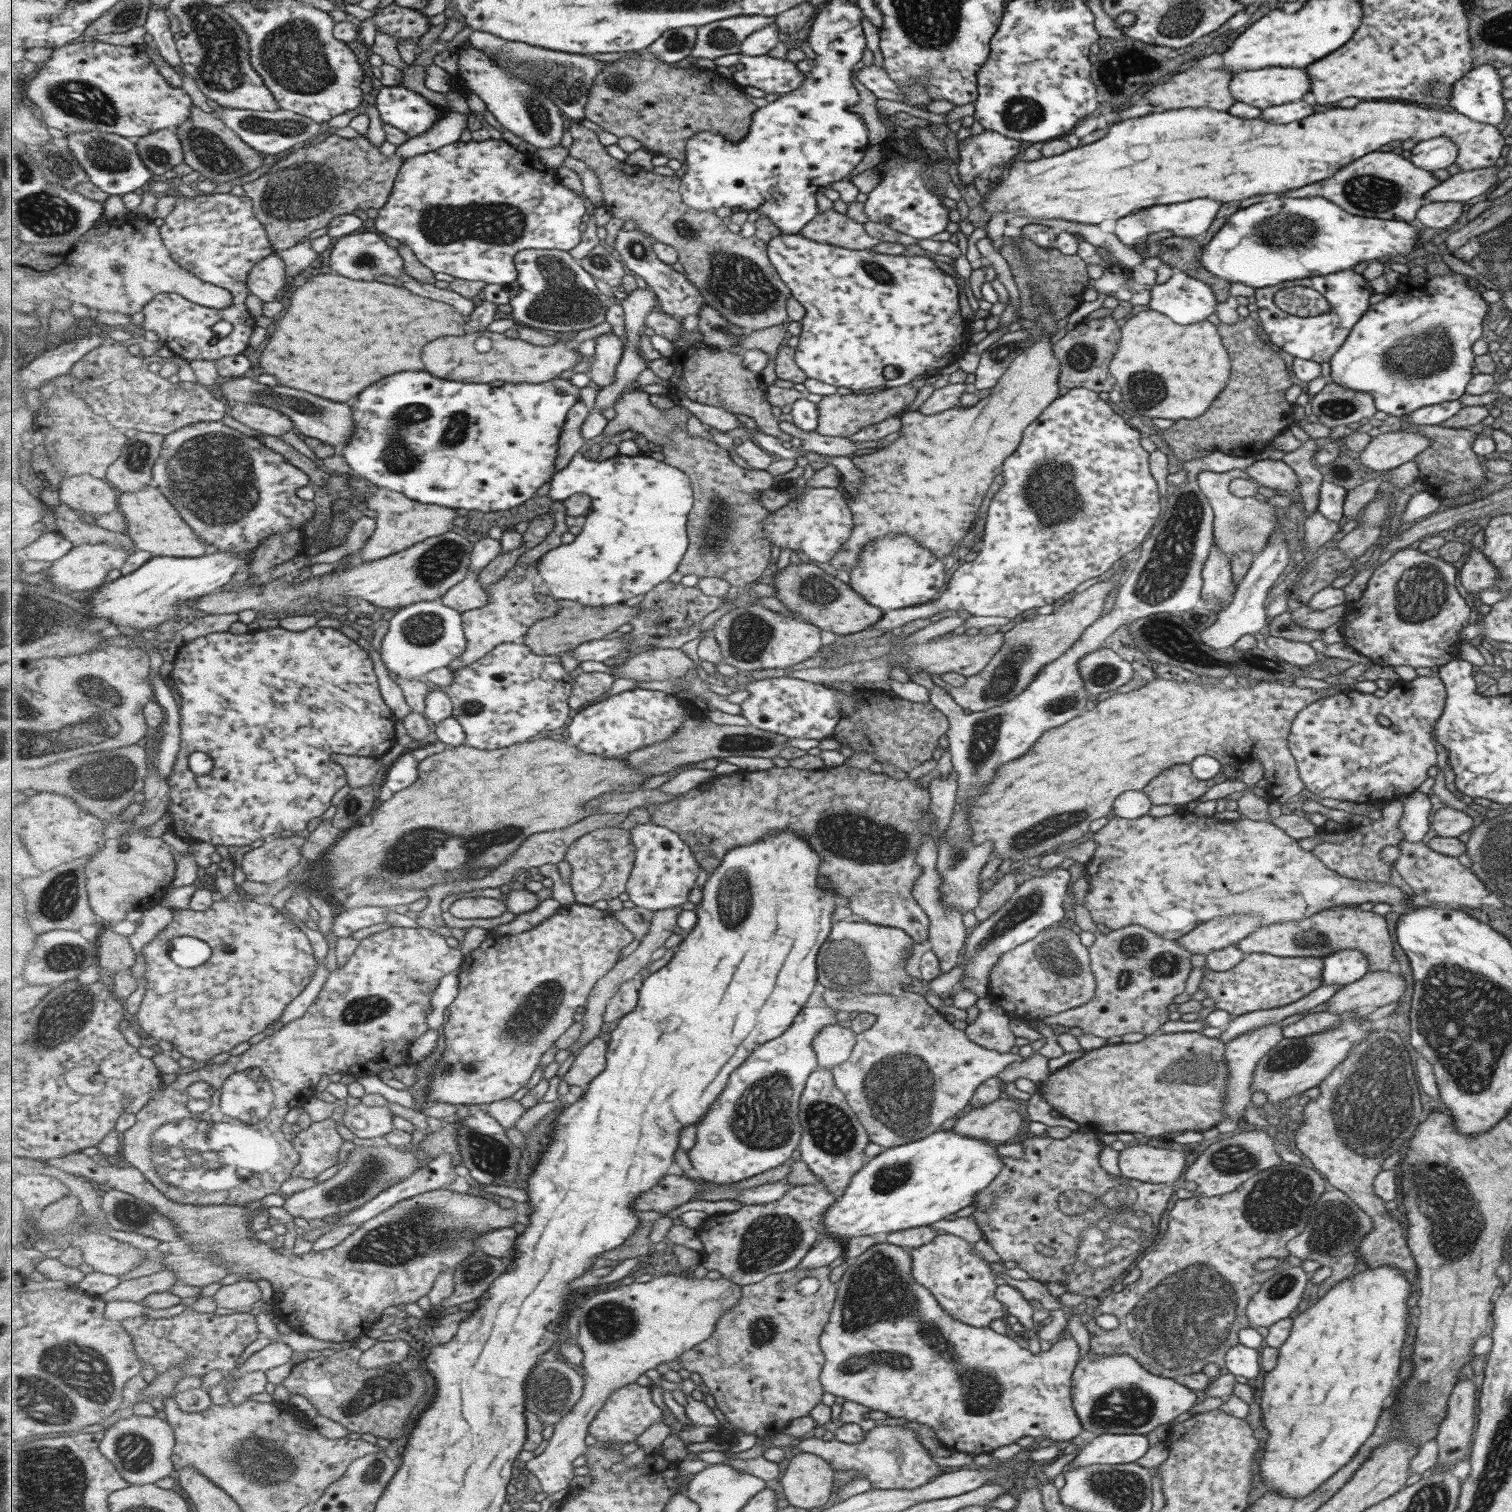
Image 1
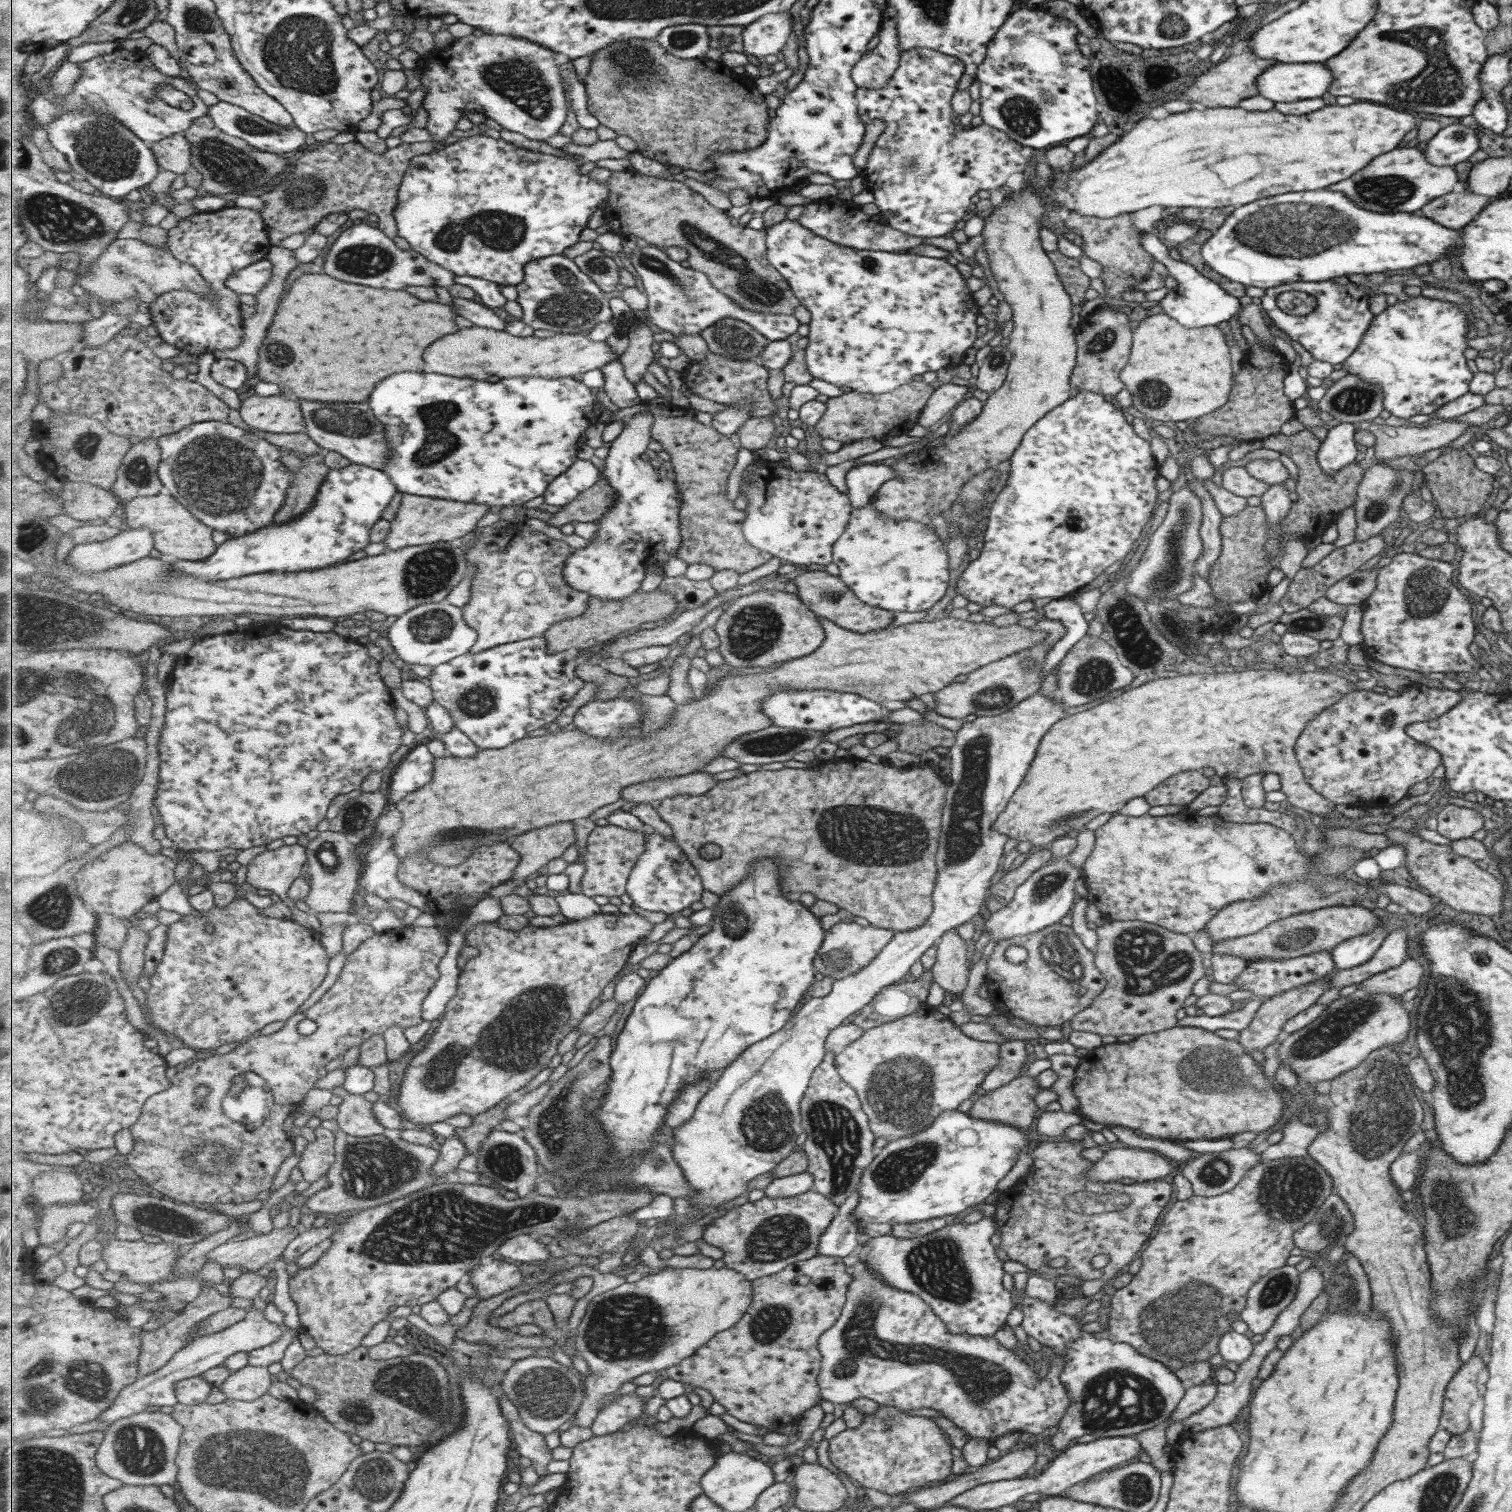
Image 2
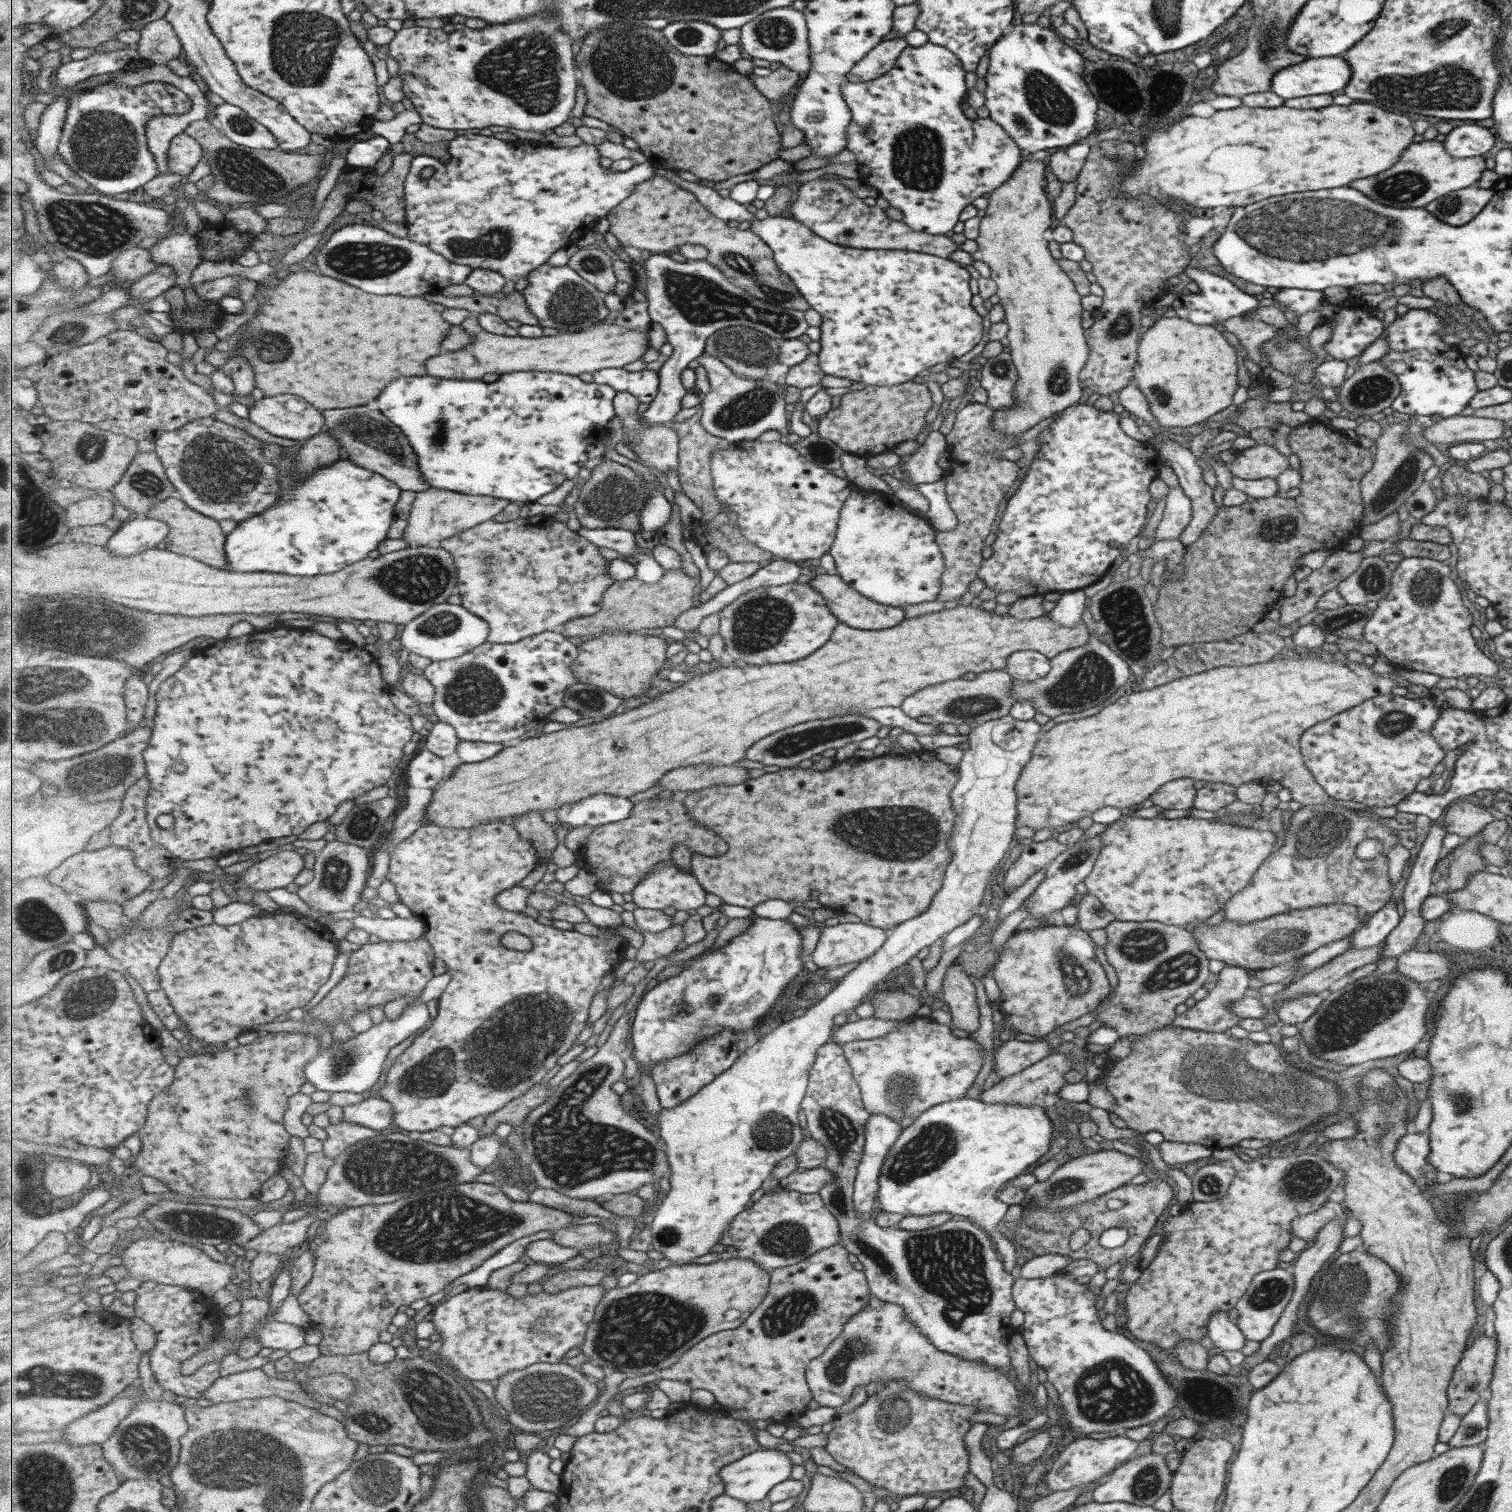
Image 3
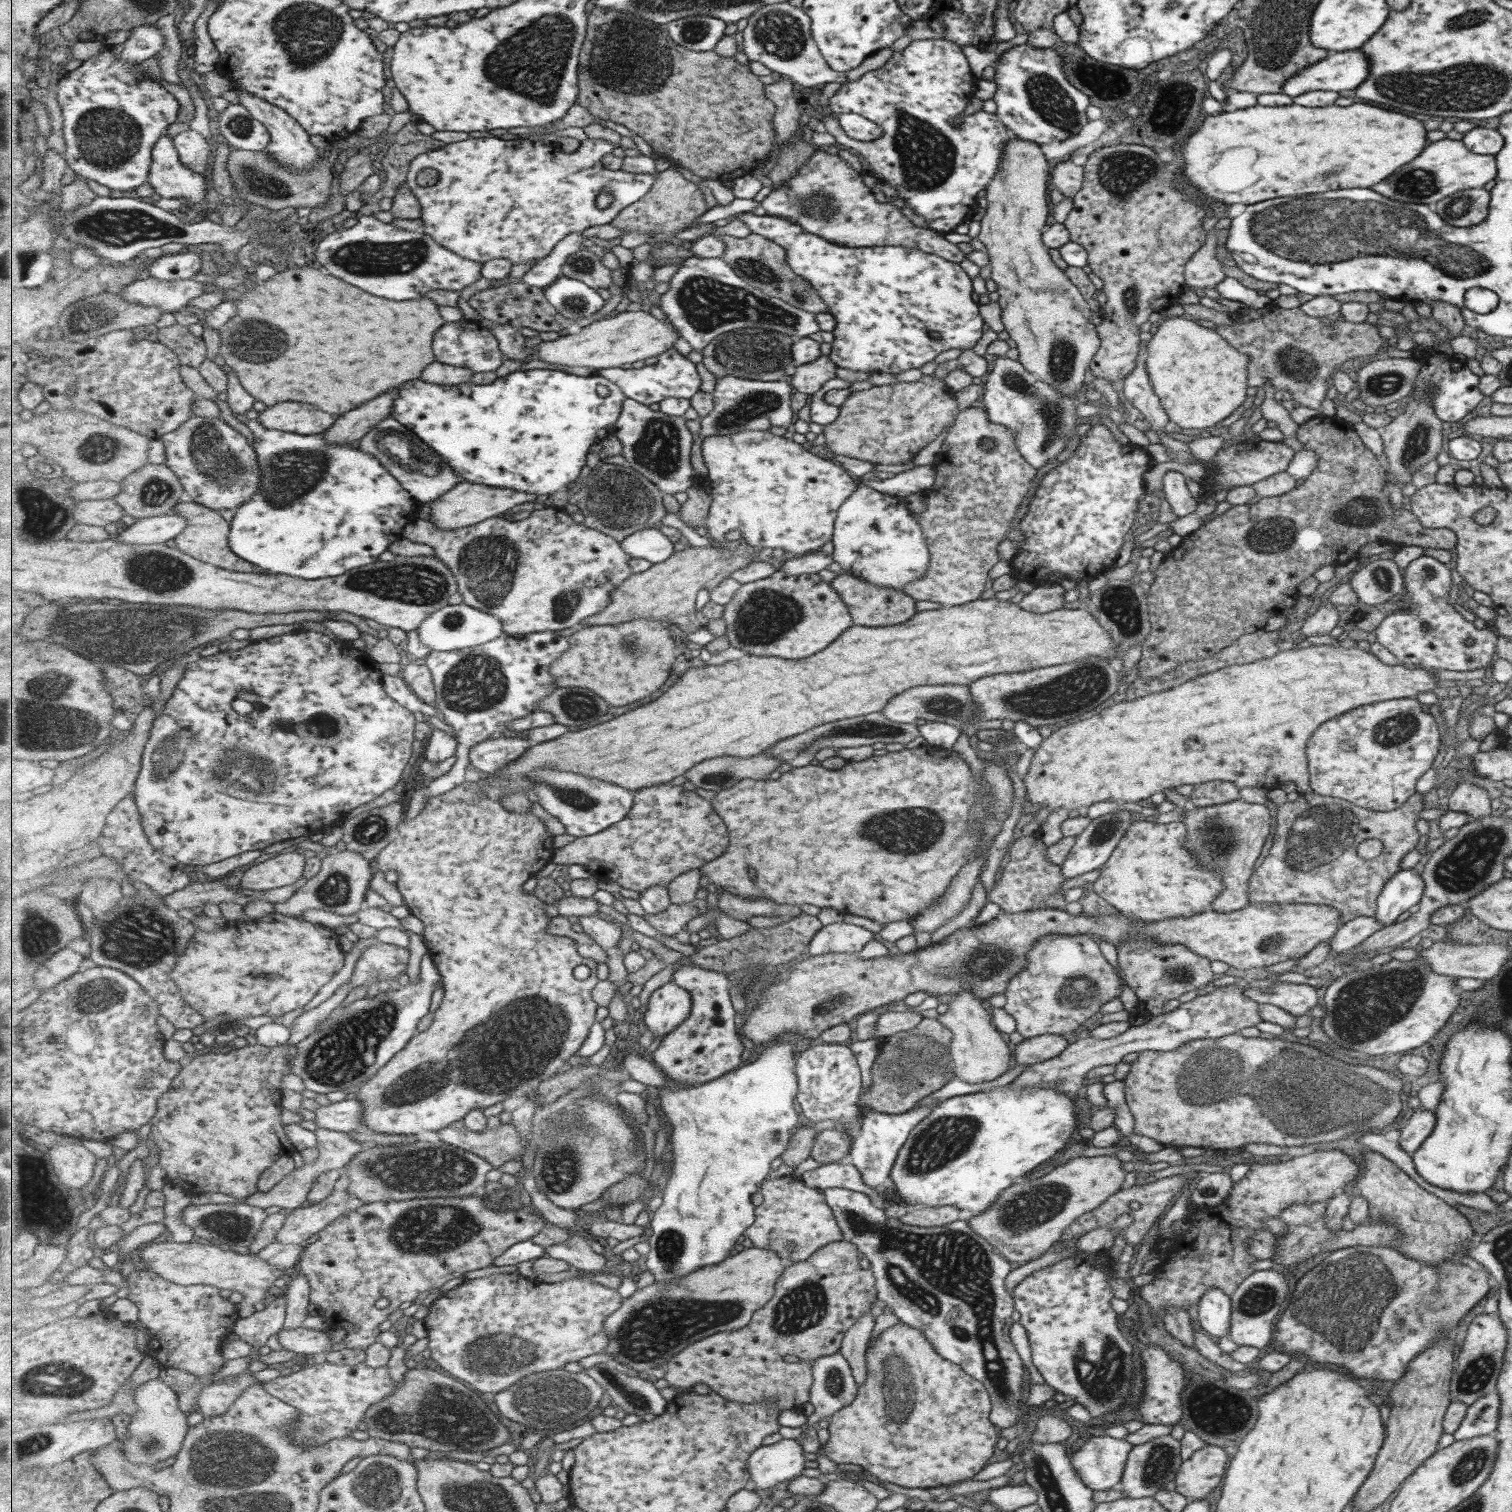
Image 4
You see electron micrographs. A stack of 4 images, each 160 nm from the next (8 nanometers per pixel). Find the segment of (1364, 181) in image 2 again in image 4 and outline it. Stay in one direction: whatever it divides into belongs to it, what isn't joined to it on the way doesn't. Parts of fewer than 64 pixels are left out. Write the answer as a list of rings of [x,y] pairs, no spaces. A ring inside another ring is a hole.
[[[1437,140],[1427,144],[1415,160],[1409,164],[1397,168],[1387,180],[1377,182],[1371,186],[1373,192],[1397,200],[1397,202],[1409,202],[1409,204],[1427,204],[1433,206],[1444,196],[1452,192],[1467,189],[1481,189],[1482,186],[1493,180],[1496,175],[1495,156],[1475,155],[1463,146],[1459,140]]]

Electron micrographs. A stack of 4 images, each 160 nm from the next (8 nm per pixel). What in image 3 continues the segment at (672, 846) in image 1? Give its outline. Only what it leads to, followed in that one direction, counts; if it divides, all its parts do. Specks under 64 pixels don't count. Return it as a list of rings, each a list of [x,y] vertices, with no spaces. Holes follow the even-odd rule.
[[[601,793],[566,804],[556,813],[561,822],[570,824],[572,828],[585,825],[597,828],[629,818],[633,809],[633,802],[628,798]],[[674,860],[657,865],[631,894],[634,904],[651,910],[665,910],[669,906],[693,910],[705,906],[707,896],[699,879],[677,866]]]

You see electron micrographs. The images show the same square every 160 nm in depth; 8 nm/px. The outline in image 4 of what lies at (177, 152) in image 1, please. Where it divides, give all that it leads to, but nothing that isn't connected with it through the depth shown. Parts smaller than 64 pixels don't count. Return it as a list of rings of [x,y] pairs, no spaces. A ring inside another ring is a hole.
[[[183,131],[175,138],[175,148],[180,154],[181,163],[195,172],[205,172],[209,164],[209,142],[207,137],[197,131]]]

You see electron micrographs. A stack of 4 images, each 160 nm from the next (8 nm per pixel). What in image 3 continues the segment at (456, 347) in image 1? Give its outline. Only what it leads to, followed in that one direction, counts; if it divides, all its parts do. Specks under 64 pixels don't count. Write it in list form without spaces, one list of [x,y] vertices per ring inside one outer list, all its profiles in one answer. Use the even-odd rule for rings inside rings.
[[[472,313],[459,327],[470,332],[474,339],[461,350],[447,351],[429,360],[429,375],[451,380],[481,380],[485,374],[503,375],[525,370],[579,376],[583,372],[594,373],[604,368],[623,368],[639,360],[651,348],[649,326],[627,329],[615,323],[603,322],[579,332],[559,332],[552,336],[527,338],[486,331],[478,321],[477,313]]]

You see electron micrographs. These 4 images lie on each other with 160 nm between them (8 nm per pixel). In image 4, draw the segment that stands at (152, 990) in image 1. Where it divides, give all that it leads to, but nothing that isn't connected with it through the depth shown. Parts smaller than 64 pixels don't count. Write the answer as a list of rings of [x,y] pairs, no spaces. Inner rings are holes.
[[[273,916],[253,922],[243,921],[239,926],[231,923],[225,930],[217,932],[198,929],[184,955],[179,956],[171,979],[177,982],[189,1007],[203,1015],[206,1022],[217,1020],[220,1016],[229,1017],[226,1024],[235,1025],[249,1017],[268,1015],[277,1018],[303,1008],[342,966],[345,966],[345,952],[341,950],[339,935],[334,929],[295,917]]]

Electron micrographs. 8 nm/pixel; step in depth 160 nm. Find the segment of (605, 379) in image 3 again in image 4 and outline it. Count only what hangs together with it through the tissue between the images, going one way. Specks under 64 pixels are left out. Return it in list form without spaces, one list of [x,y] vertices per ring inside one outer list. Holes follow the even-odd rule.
[[[670,348],[663,355],[659,356],[657,363],[645,365],[639,369],[606,368],[600,369],[596,374],[608,378],[621,388],[627,397],[634,398],[641,404],[662,403],[666,398],[688,398],[692,400],[701,391],[702,376],[699,365],[693,364],[685,355],[679,354],[677,348]]]

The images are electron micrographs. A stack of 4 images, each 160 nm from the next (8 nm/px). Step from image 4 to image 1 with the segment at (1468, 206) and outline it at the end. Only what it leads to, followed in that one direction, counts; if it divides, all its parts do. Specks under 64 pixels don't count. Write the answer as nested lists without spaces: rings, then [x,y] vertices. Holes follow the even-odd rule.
[[[1429,202],[1416,212],[1415,222],[1427,228],[1446,228],[1457,221],[1464,202]]]

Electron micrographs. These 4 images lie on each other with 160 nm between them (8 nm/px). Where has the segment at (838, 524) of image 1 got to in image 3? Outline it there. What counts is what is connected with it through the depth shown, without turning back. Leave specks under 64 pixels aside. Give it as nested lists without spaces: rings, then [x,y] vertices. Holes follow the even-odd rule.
[[[757,439],[742,441],[731,448],[714,452],[711,460],[717,498],[721,504],[728,506],[728,511],[736,514],[741,532],[751,543],[777,559],[793,563],[820,559],[831,550],[839,512],[852,492],[851,484],[845,477],[836,477],[831,470],[815,466],[788,442],[760,442]]]

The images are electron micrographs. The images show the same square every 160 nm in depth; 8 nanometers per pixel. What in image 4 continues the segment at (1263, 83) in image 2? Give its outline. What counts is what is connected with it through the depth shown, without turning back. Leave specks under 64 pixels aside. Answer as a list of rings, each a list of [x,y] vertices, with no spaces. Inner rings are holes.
[[[1358,49],[1330,53],[1285,80],[1280,93],[1290,97],[1299,96],[1311,90],[1352,92],[1369,74],[1367,57]]]

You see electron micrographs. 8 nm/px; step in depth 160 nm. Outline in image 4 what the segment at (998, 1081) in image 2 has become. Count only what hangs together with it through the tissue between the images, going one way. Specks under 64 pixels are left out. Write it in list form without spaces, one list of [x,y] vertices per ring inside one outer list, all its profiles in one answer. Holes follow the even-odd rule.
[[[1043,1034],[1025,1038],[1012,1049],[1011,1064],[1037,1064],[1061,1054],[1068,1043],[1060,1035]]]

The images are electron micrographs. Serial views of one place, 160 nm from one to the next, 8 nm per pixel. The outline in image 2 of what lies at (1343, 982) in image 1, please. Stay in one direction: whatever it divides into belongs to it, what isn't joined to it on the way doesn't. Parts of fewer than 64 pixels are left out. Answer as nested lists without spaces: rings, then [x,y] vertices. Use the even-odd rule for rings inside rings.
[[[1380,923],[1376,930],[1342,940],[1329,952],[1335,970],[1345,970],[1365,963],[1387,935]]]

